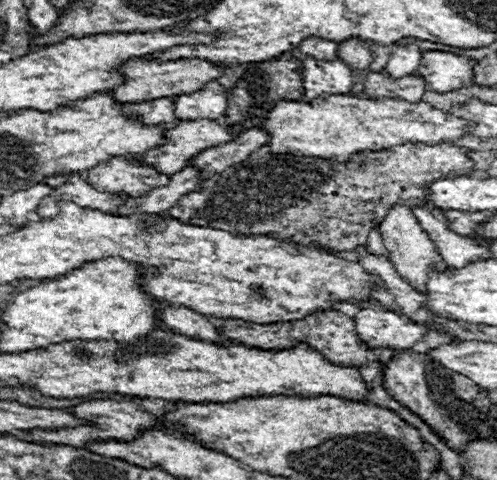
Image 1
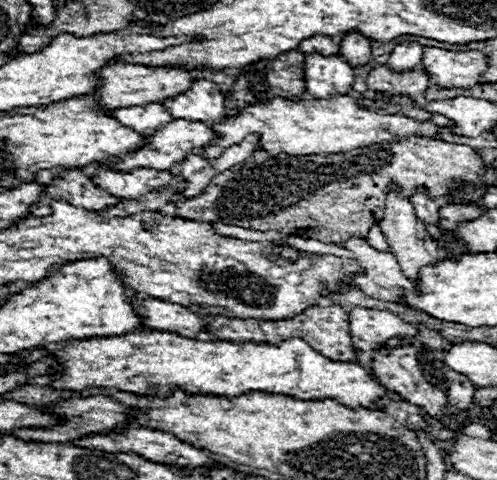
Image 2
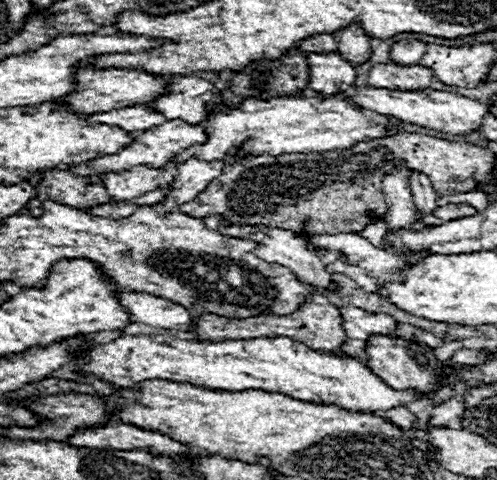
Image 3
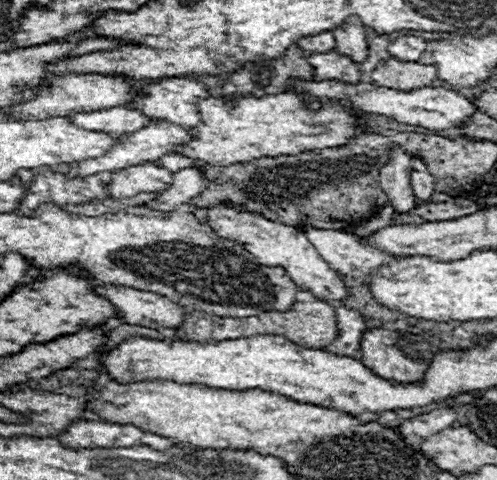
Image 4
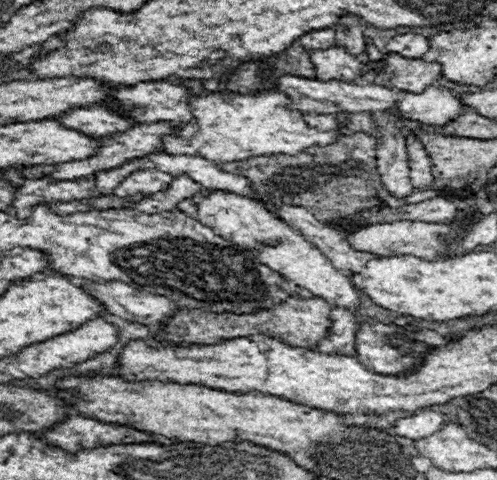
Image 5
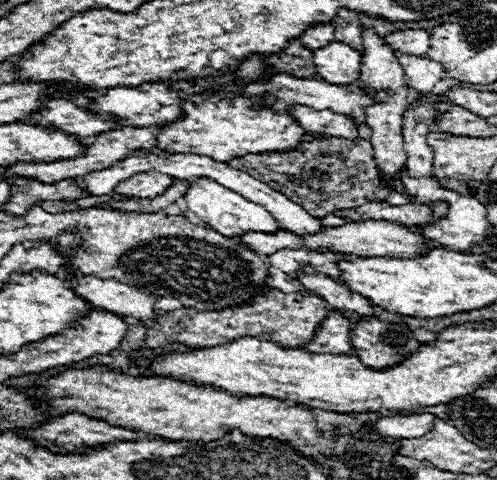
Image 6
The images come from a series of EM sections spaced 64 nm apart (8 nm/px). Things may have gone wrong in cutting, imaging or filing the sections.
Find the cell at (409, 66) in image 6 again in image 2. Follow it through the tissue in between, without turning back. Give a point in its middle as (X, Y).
(415, 83)

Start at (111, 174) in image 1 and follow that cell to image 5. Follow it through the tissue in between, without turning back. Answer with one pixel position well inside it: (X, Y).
(144, 182)

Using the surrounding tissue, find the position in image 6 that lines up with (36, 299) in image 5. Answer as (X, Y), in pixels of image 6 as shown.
(36, 299)

